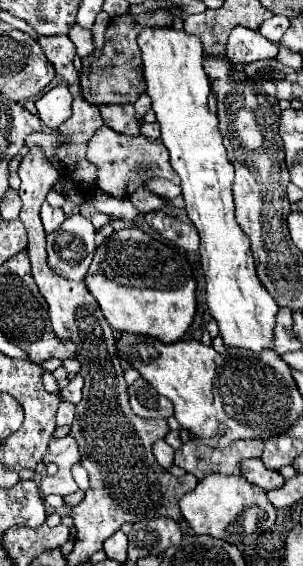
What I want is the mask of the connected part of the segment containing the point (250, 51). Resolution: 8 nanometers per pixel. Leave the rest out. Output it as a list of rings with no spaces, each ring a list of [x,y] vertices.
[[[236,26],[228,38],[226,58],[234,64],[250,64],[256,60],[276,58],[278,46],[268,42],[256,30],[248,30],[244,26]]]

